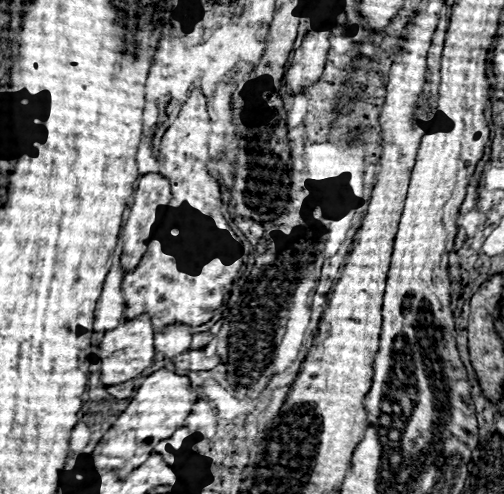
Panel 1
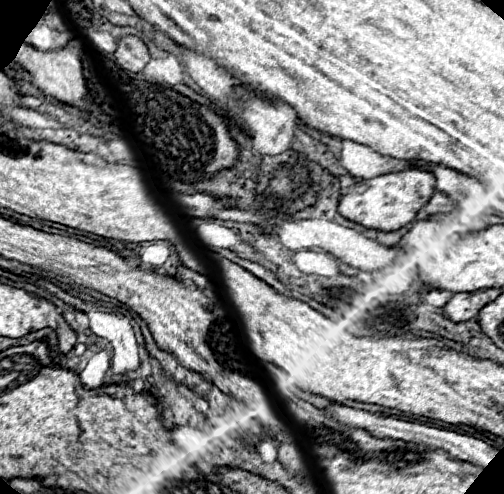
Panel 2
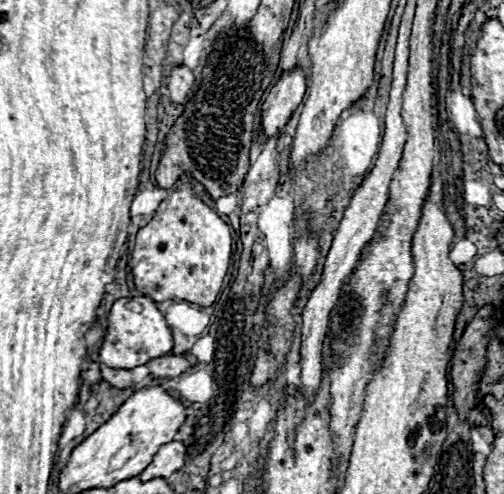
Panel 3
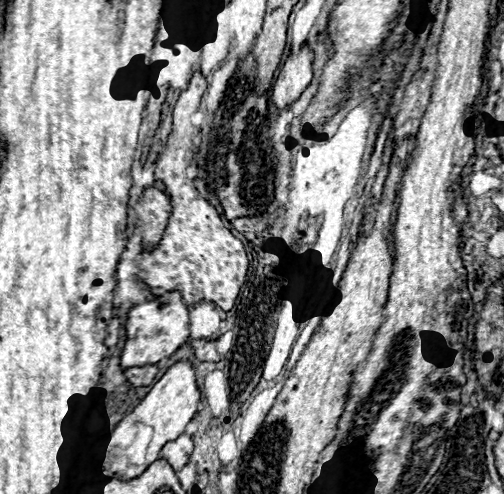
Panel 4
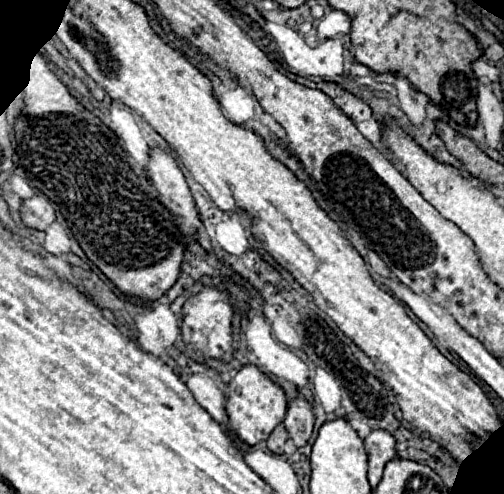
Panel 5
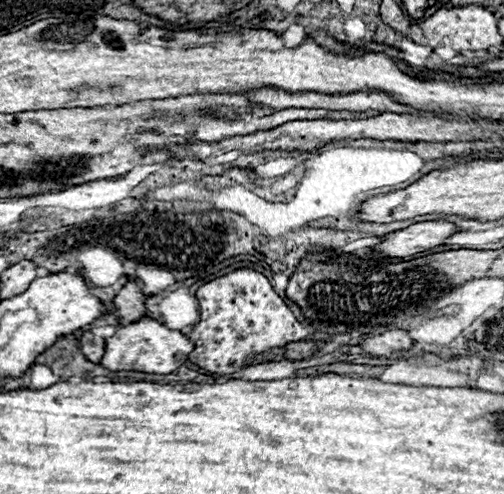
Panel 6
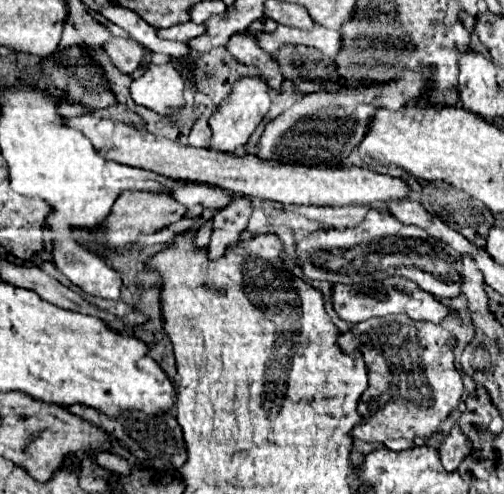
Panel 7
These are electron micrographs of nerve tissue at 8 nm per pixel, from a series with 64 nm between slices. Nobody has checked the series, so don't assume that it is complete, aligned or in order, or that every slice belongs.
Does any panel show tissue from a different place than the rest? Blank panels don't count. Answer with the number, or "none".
7

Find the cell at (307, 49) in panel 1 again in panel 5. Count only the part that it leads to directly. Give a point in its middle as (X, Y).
(163, 170)

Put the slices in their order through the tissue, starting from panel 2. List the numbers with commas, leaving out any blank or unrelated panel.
2, 5, 3, 6, 4, 1

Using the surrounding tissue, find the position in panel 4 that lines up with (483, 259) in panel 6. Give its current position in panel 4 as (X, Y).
(277, 19)

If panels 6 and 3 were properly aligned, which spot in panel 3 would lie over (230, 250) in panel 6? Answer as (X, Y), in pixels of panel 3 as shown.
(244, 276)

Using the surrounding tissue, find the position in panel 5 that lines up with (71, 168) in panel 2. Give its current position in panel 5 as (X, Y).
(116, 81)

